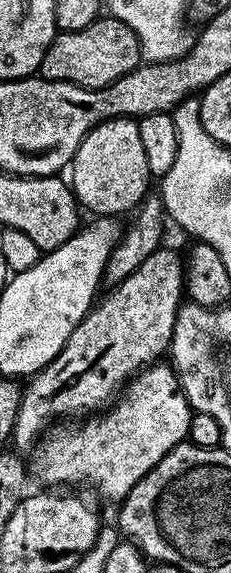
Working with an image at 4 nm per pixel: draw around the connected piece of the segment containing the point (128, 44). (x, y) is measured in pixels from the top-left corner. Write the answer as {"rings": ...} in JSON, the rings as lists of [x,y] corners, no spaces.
{"rings":[[[99,16],[95,22],[88,24],[88,28],[55,33],[52,44],[44,52],[40,74],[49,82],[67,82],[95,90],[135,70],[141,58],[142,47],[138,45],[138,37],[132,28],[128,28],[128,24],[118,18]]]}

